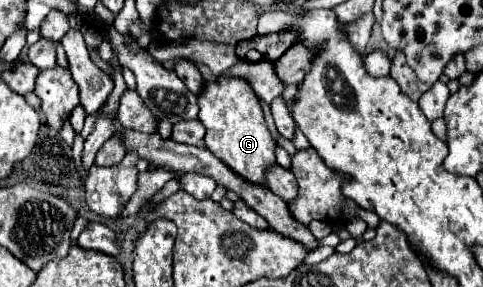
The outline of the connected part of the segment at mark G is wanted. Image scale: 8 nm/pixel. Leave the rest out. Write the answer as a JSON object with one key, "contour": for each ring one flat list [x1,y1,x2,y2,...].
{"contour":[[217,76,217,80,203,82,197,102,199,120,207,128,205,146,245,180,263,184,265,168,275,164,275,140,267,130,263,110,259,106,257,94,253,94,253,88,243,78]]}

